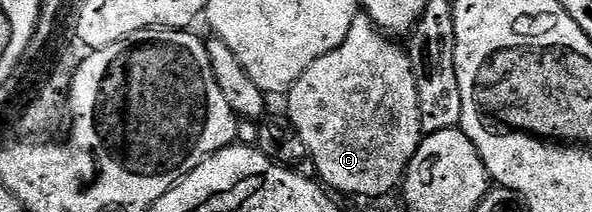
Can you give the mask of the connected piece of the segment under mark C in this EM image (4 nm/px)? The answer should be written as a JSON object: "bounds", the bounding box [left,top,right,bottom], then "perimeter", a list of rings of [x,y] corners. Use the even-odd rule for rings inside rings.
{"bounds":[285,16,423,195],"perimeter":[[[355,16],[345,42],[337,50],[329,50],[325,58],[317,58],[286,93],[285,115],[305,142],[310,163],[315,163],[314,175],[332,193],[389,195],[402,185],[409,162],[423,141],[411,58],[404,45],[391,40],[368,16]]]}

